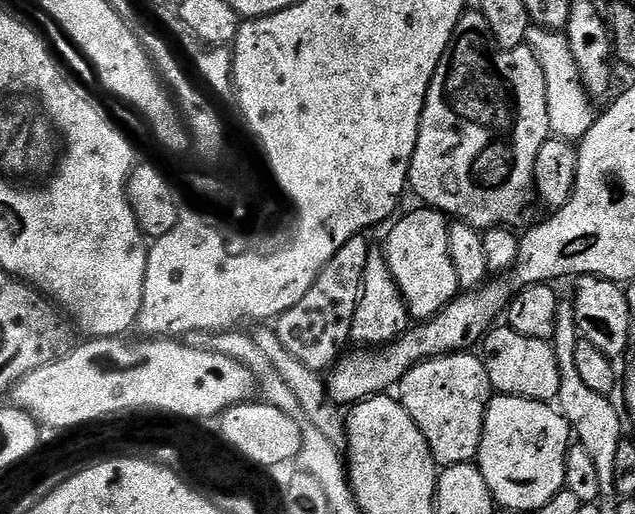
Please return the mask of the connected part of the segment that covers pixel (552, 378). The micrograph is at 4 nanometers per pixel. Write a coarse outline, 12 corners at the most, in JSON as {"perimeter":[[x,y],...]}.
{"perimeter":[[500,326],[482,340],[498,395],[555,400],[551,343]]}

